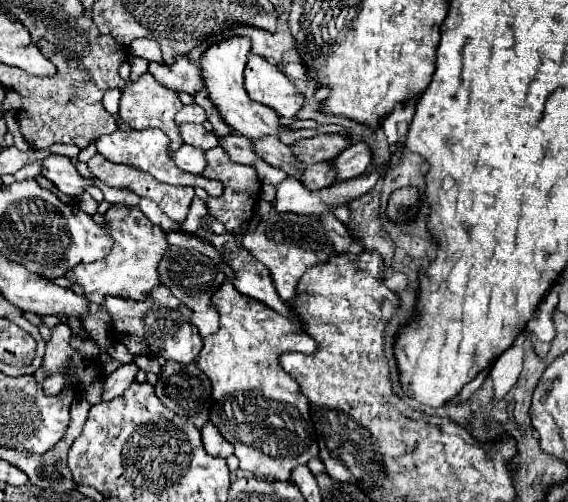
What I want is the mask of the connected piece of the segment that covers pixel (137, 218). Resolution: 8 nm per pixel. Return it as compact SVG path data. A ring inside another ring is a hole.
M116 205L104 215L104 219L110 237L114 239L110 255L106 255L102 261L78 265L70 269L64 277L70 283L78 283L86 291L86 299L98 305L102 305L106 295L124 297L124 299L144 299L150 293L150 289L160 285L156 267L164 251L168 249L166 233L158 225L152 225L138 207L126 209L122 205Z

